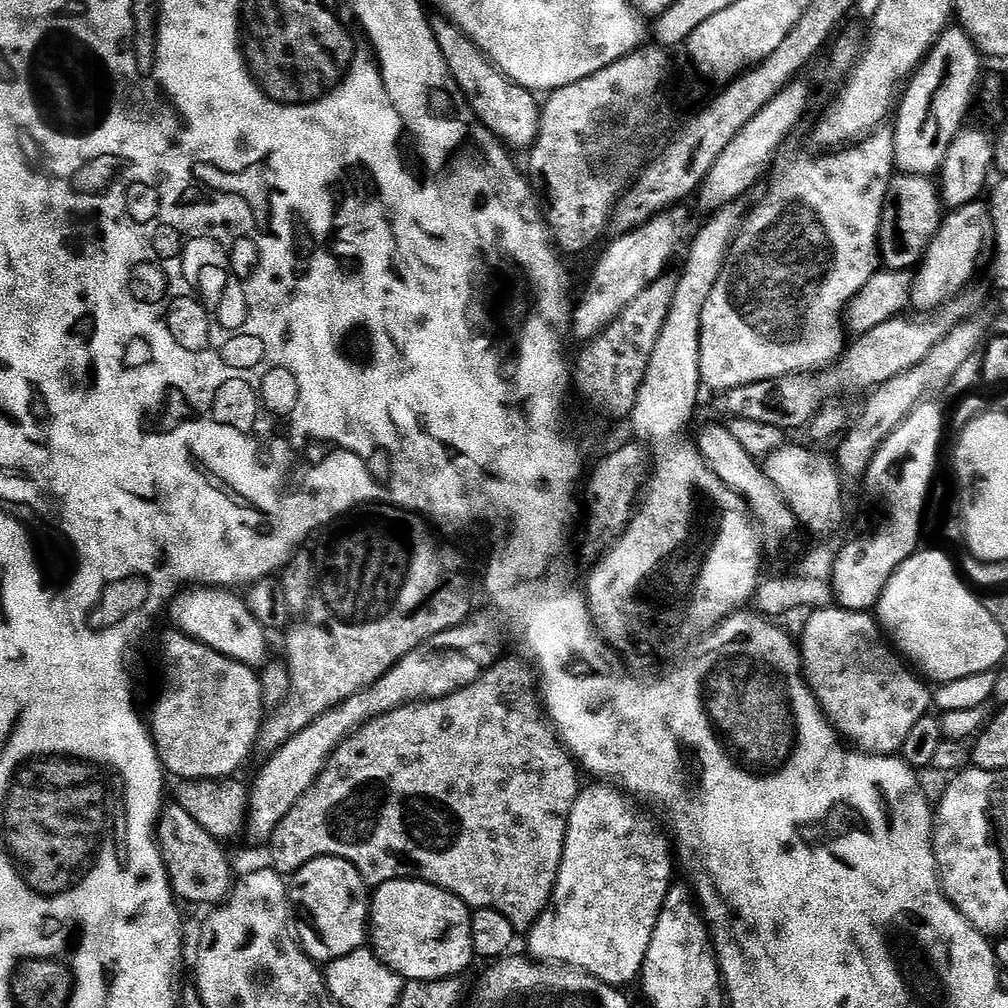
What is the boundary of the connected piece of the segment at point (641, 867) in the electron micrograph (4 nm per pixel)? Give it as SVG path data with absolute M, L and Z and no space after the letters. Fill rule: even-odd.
M596 782L593 788L585 787L580 797L574 802L572 813L568 819L568 833L564 839L564 853L562 854L562 866L558 870L556 889L552 892L552 903L547 912L536 918L536 924L531 932L527 933L527 955L537 962L555 962L560 966L579 968L581 972L589 972L594 978L598 978L604 984L613 986L625 986L639 977L644 959L646 958L646 946L650 946L650 934L654 934L654 922L658 922L658 914L662 910L662 902L666 898L668 889L674 883L672 877L672 856L668 853L668 840L656 829L656 824L648 816L643 816L636 808L631 808L624 801L625 793L619 787L607 788L607 783Z

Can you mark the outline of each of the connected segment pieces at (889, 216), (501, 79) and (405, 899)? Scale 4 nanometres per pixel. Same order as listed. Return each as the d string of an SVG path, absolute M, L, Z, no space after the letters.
M896 174L889 180L888 193L880 210L878 237L878 256L887 271L907 273L924 259L924 252L940 229L942 212L936 209L937 196L937 187L927 176Z
M436 22L432 29L438 42L438 50L442 50L442 58L446 58L446 66L454 82L460 87L460 93L468 99L477 120L509 149L531 149L539 136L541 101L533 93L502 75L480 48L451 24Z
M419 878L388 880L375 885L370 896L370 947L387 968L399 972L405 981L456 978L474 961L471 921L472 912L468 905L444 888Z

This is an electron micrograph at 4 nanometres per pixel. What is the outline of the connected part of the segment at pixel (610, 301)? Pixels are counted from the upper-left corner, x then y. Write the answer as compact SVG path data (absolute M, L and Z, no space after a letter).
M661 214L653 217L648 224L641 228L634 229L625 236L615 237L612 245L600 256L588 285L584 288L584 297L576 304L572 312L572 332L580 339L580 342L587 342L595 338L610 321L646 286L650 286L659 276L665 275L664 263L672 254L676 246L676 224L671 220L670 215Z

